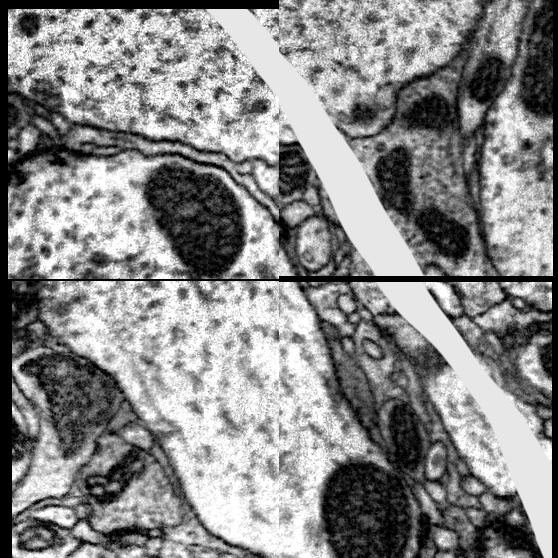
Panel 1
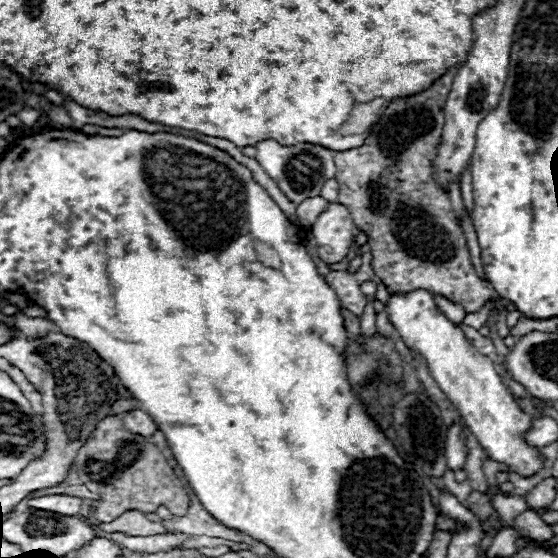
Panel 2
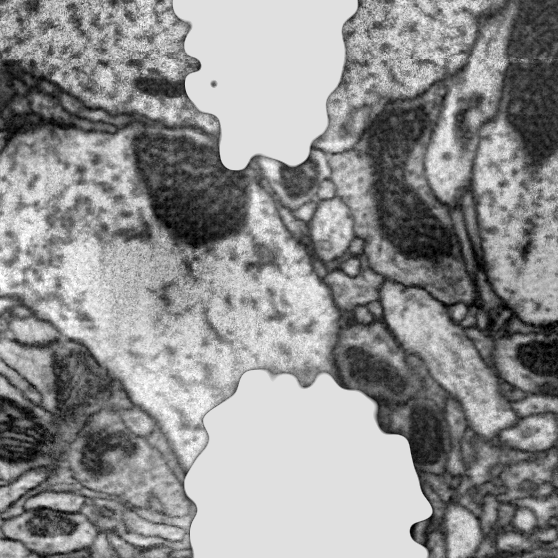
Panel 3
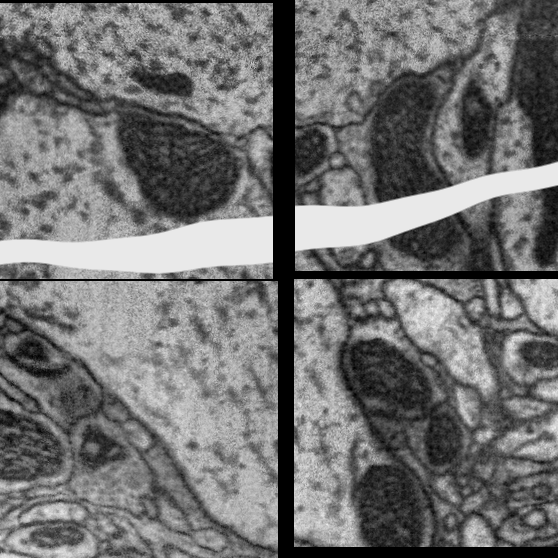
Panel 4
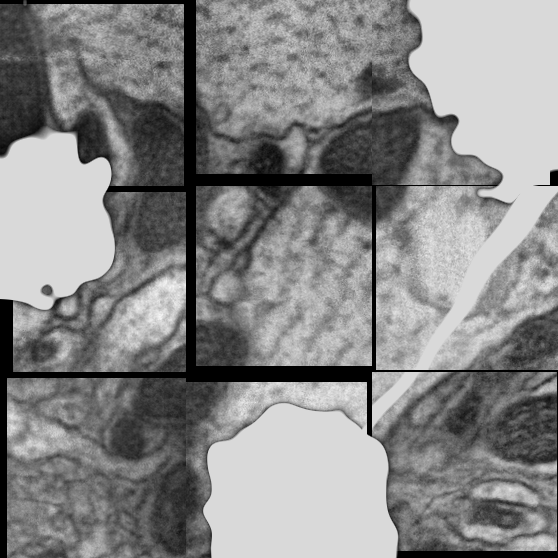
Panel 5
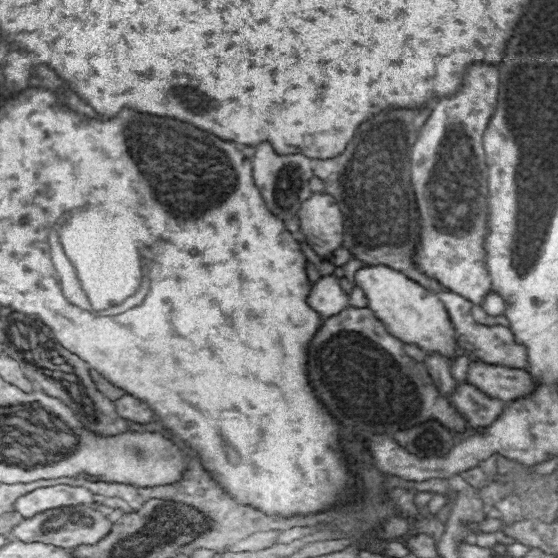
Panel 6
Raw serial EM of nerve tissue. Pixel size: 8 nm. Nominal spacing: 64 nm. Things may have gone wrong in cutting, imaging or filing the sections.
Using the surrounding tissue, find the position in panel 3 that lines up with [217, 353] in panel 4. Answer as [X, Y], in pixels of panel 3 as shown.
[216, 334]

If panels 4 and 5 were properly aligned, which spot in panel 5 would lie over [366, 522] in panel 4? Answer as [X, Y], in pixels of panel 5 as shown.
[194, 519]

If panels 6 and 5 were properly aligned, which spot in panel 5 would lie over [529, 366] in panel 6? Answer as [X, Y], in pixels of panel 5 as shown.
[31, 366]

